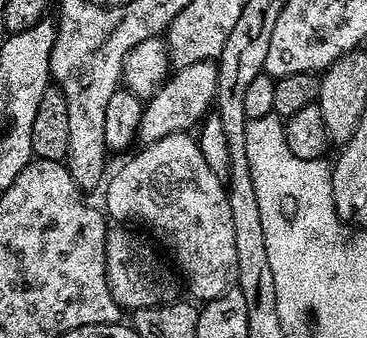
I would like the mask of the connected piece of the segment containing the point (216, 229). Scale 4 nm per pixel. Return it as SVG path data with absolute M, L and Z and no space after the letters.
M189 133L169 134L141 148L143 150L139 154L131 153L131 158L114 175L109 175L104 186L107 206L105 209L122 210L126 218L139 218L140 221L147 222L166 241L171 254L169 257L172 262L174 257L173 265L180 274L182 269L181 277L184 279L185 289L186 286L190 289L189 297L202 304L211 302L216 296L231 289L238 277L236 231L232 228L232 214L235 210L228 208L223 179L218 178L216 172L208 168L208 164L204 164L204 156L200 156L197 141Z

